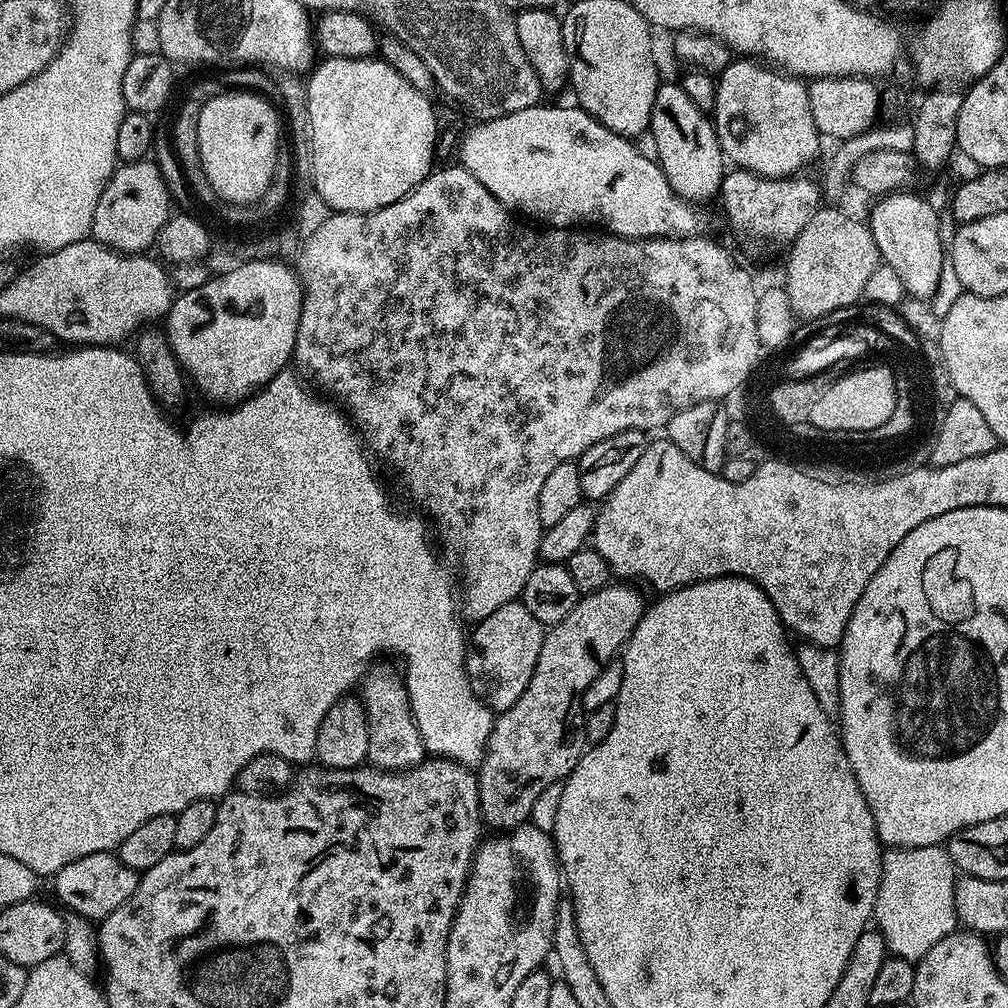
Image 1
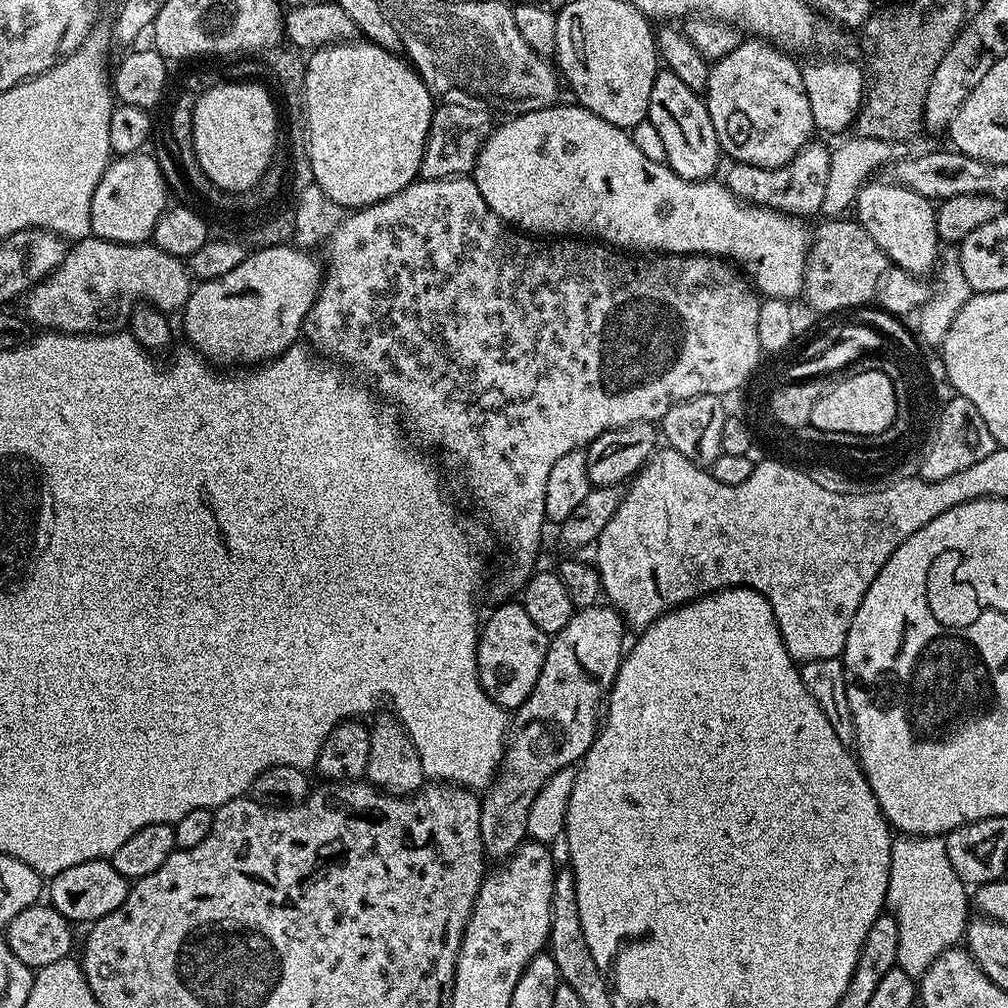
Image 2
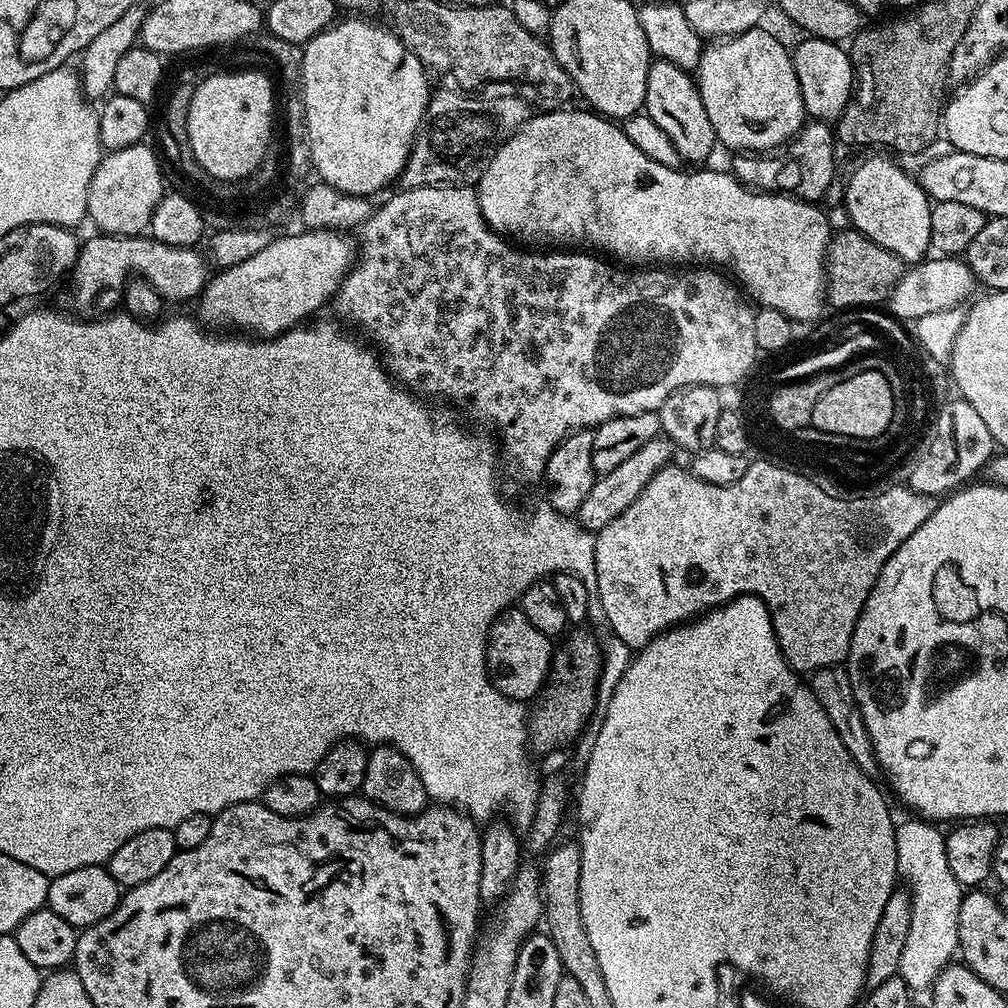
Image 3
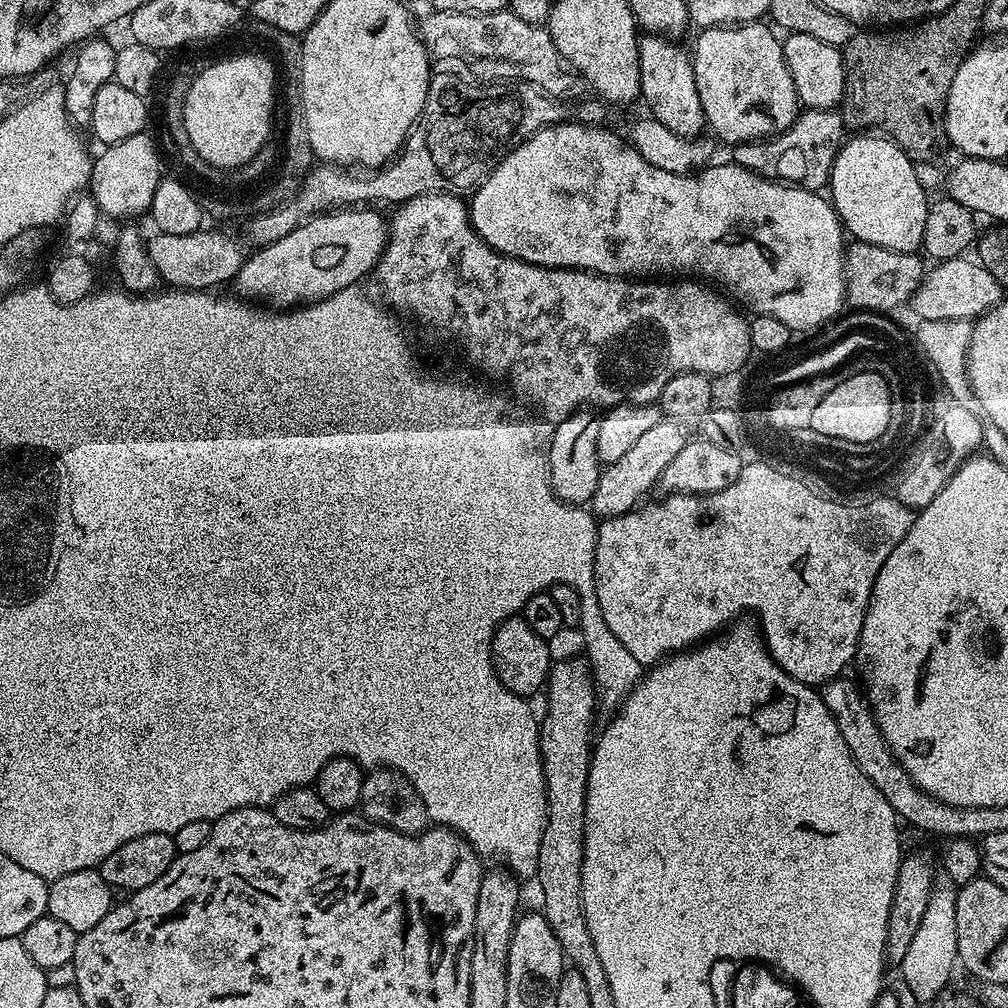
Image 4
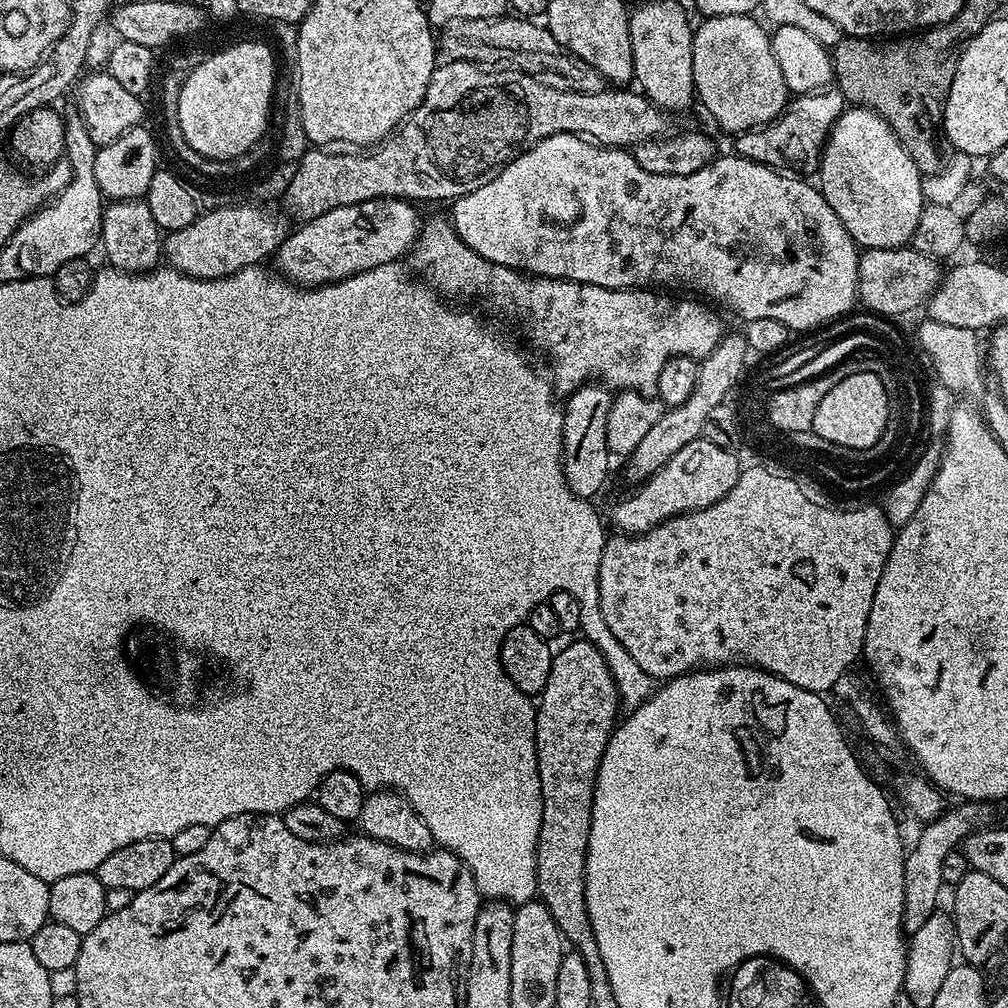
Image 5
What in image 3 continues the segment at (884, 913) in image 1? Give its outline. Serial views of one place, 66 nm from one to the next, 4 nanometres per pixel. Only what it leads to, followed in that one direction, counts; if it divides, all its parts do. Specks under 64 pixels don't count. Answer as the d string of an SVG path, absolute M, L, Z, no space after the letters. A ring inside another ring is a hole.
M923 818L911 819L901 819L896 826L896 870L899 879L909 884L907 887L914 897L910 935L906 937L906 946L902 950L898 974L905 980L908 989L918 994L927 993L940 971L953 963L957 955L958 914L966 892L950 870L950 862L946 858L945 833L939 832L935 823Z

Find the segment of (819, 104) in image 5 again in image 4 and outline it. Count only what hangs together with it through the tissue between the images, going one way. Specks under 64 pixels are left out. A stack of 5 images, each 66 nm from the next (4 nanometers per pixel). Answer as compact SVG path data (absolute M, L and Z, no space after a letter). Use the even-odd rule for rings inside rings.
M810 108L801 111L785 132L767 140L745 140L731 149L731 163L748 168L758 176L795 184L820 192L829 183L836 154L845 139L844 116L836 108Z

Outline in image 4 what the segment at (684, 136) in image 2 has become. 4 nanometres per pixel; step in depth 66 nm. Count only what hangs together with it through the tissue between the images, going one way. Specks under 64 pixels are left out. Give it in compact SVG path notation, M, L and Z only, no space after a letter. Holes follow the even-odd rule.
M641 35L640 96L652 111L649 112L651 119L662 122L662 126L670 126L674 134L694 137L705 131L706 121L689 53L676 44L679 43L666 36Z

